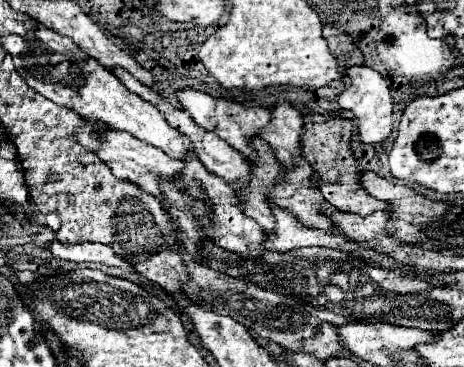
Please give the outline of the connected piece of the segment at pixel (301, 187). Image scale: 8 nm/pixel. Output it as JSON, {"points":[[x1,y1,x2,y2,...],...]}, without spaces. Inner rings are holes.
{"points":[[303,158,295,164,293,170,285,168,287,182,277,184,269,190,269,200,287,212,293,212,301,224,309,224,309,228,317,228,321,232,337,232,333,224,329,222,329,216,317,212,317,204,323,204,325,198,321,192,317,192,317,186,313,184,313,168]]}

